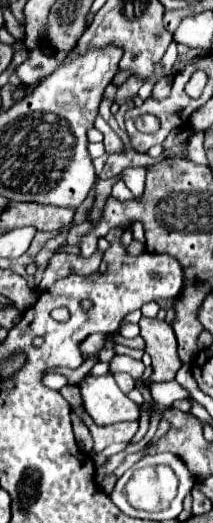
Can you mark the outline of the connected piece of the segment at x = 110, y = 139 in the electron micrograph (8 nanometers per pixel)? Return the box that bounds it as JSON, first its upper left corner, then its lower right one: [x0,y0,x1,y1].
[94,116,124,154]

